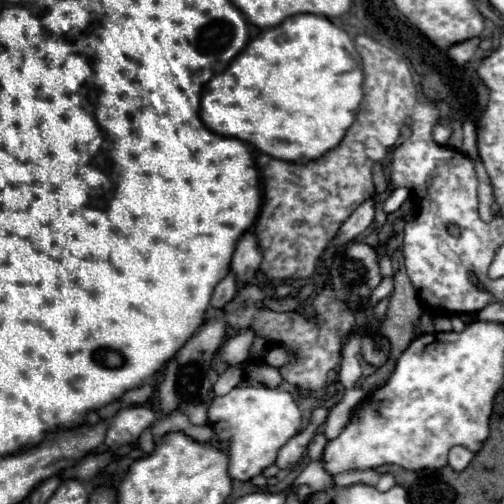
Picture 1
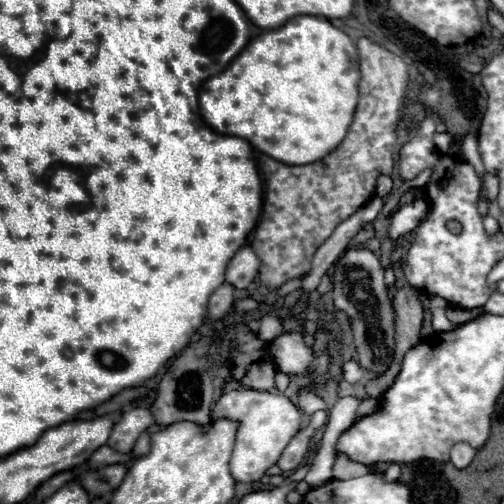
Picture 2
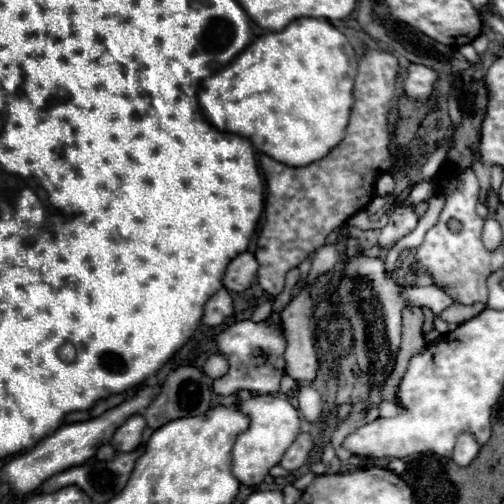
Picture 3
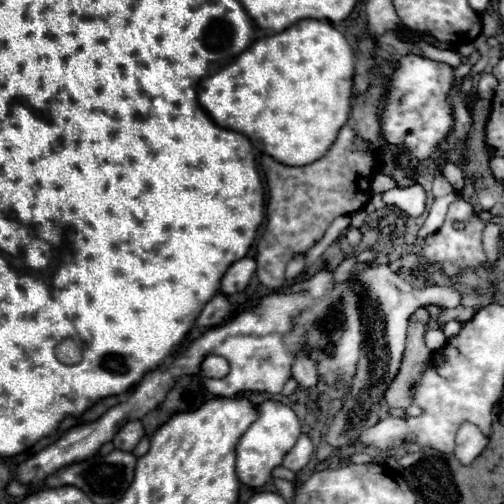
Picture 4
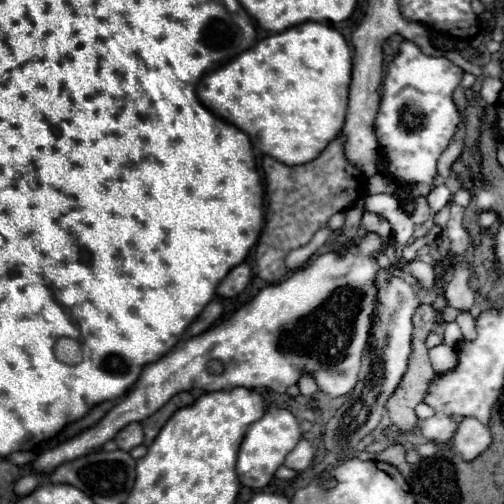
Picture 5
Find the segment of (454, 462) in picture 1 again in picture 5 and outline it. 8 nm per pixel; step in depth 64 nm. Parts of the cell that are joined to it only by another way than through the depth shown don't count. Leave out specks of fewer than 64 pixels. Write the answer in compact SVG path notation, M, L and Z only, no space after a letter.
M464 418L454 436L454 452L462 460L470 462L476 456L480 456L490 446L490 442L492 442L490 430L484 424L480 424L474 418Z

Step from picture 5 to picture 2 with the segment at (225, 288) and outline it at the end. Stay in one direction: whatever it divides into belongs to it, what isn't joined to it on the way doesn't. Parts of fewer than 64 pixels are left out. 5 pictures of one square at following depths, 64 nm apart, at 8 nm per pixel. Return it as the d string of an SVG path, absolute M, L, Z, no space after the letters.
M244 244L234 258L228 262L228 270L226 270L226 282L232 284L234 288L246 288L258 274L260 268L260 260L254 254L254 250Z

